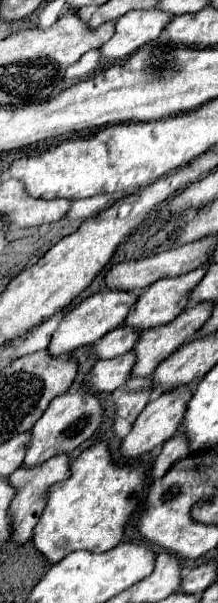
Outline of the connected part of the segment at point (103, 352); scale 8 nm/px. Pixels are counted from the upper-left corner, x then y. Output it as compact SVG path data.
M122 325L122 327L110 331L108 335L104 335L94 345L94 351L100 359L112 359L112 357L118 357L118 355L124 355L124 353L132 351L134 345L138 343L138 337L140 337L138 329Z

